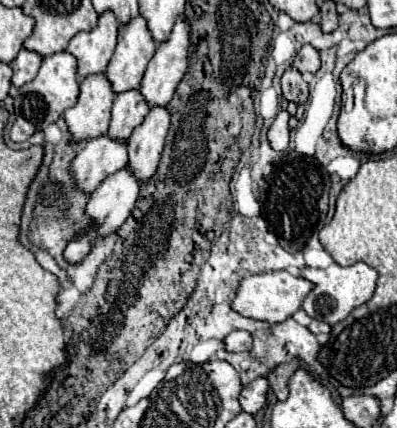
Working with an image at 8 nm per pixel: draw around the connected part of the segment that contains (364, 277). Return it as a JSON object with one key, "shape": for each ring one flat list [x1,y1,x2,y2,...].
{"shape":[[306,243,302,250,306,266,302,269,300,275,304,279,308,279,308,281,314,283,314,289,304,299,302,309,312,319,318,319,318,321,326,321,330,325,336,325,336,323,344,321,352,309,360,307,362,303,366,303,372,297,372,293,376,289,378,273,370,265,366,265,362,261,358,261,354,265,348,265,348,267,342,267,342,265,338,265,330,254,325,251,321,243,320,245,319,248,308,247]]}

